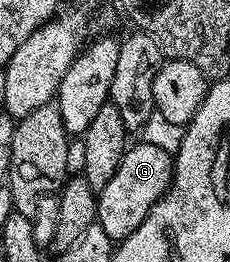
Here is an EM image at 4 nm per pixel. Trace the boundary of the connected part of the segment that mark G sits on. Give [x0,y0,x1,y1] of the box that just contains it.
[97,141,173,241]

